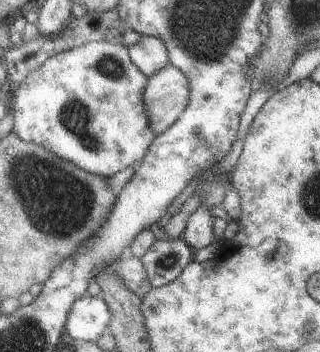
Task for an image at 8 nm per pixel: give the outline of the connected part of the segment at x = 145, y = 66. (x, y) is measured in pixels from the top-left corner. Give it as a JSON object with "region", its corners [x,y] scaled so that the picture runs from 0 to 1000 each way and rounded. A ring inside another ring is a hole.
{"region":[[[444,102],[397,136],[409,176],[463,219],[528,179],[525,142],[500,108]]]}

